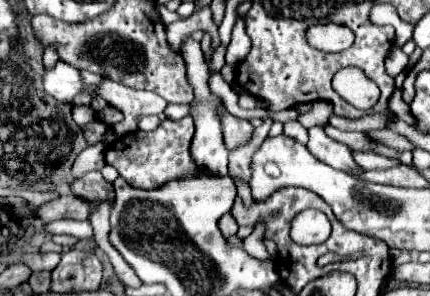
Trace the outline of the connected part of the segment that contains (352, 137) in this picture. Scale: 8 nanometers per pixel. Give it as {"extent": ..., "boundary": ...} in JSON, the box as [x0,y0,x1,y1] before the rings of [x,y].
{"extent":[323,126,397,156],"boundary":[[[323,126],[323,130],[327,132],[329,138],[337,140],[337,142],[343,142],[347,144],[351,150],[367,150],[367,152],[375,152],[375,154],[383,154],[383,156],[397,156],[397,150],[389,148],[389,146],[383,146],[383,144],[375,144],[375,142],[369,142],[363,134],[359,132],[341,132],[333,126]]]}

